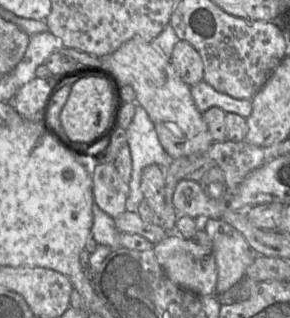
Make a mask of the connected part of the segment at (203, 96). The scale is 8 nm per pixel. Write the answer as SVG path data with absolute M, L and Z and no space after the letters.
M205 81L191 86L191 95L198 110L203 113L211 107L219 107L226 113L236 113L247 118L252 113L252 102L247 99L235 99L218 92Z

